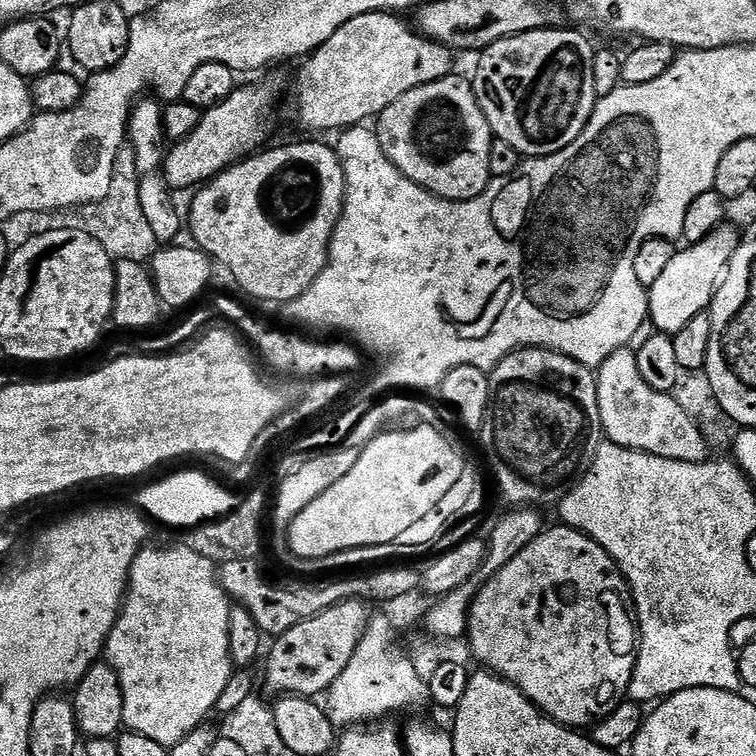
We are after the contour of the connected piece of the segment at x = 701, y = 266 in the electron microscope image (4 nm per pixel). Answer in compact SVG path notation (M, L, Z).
M728 227L715 228L709 236L702 238L702 242L681 247L674 258L670 258L658 282L648 289L648 315L651 327L656 327L653 329L657 333L675 334L690 322L690 318L711 309L716 289L730 266L730 258L734 258L734 250L740 245L741 233Z

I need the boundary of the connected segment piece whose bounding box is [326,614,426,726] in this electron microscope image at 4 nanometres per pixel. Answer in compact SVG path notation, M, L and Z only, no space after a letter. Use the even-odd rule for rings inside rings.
M383 614L371 617L350 658L346 670L338 674L326 693L326 711L336 726L364 726L369 722L380 722L391 712L400 712L411 704L416 704L426 692L426 684L418 678L414 662L407 651L405 653L396 645L398 631L390 626Z

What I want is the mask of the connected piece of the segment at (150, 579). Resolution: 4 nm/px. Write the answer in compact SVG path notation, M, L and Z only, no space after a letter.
M145 546L134 558L128 575L128 590L124 594L124 603L120 605L120 617L116 620L115 626L110 630L106 645L106 662L118 674L118 682L122 686L122 714L124 715L124 728L129 732L146 734L146 738L154 738L154 742L162 742L164 748L172 748L190 730L205 723L208 715L216 712L218 698L222 698L222 690L226 690L226 682L230 682L234 671L234 665L230 658L230 610L233 605L220 585L217 565L212 565L208 556L195 552L192 548L152 548Z

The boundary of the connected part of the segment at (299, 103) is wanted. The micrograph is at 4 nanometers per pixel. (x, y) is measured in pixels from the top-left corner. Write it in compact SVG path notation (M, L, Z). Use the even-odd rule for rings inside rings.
M371 12L350 18L346 26L338 26L331 38L326 38L311 56L303 61L296 76L296 120L308 132L332 132L354 128L379 117L402 94L410 94L418 86L438 82L443 76L453 75L453 49L436 40L420 35L411 23L408 24L394 12Z

